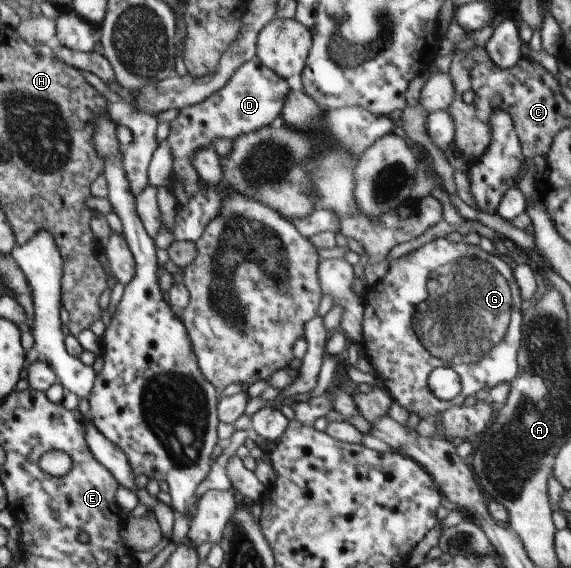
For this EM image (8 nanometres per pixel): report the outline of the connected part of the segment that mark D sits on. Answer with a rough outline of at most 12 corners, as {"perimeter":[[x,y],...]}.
{"perimeter":[[258,56],[220,91],[183,108],[167,140],[173,179],[200,191],[190,163],[216,139],[280,117],[286,80]]}

